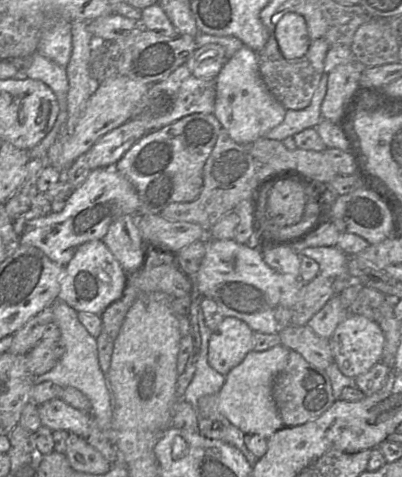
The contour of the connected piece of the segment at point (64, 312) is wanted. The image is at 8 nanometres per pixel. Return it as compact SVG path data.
M56 300L52 305L53 323L60 329L59 343L64 348L64 353L58 363L48 372L35 377L34 384L45 381L55 382L63 387L71 386L81 391L91 403L91 414L100 430L112 429L111 426L111 394L109 372L105 379L98 361L96 338L90 335L78 319L78 312L67 303Z

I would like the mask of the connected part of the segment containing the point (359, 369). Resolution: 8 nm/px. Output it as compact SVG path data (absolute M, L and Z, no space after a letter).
M349 314L329 338L334 363L349 378L355 378L379 363L385 338L378 323Z

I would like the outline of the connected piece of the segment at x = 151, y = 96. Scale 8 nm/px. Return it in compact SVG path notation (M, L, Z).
M183 64L166 79L150 86L146 107L138 116L133 118L142 119L146 130L153 132L194 113L214 114L215 101L215 80L197 78L191 73L187 64Z

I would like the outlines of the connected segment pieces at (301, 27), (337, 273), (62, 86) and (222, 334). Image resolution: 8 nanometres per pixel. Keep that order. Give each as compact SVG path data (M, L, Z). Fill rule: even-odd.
M295 12L285 14L276 26L276 39L286 59L304 56L311 44L305 18Z
M337 246L306 247L299 254L318 263L319 275L336 279L349 279L347 269L349 257Z
M36 52L30 58L30 64L22 71L25 77L40 80L56 95L67 95L69 81L66 67L60 66Z
M225 317L212 331L208 345L208 363L226 376L253 351L254 331L243 321Z

